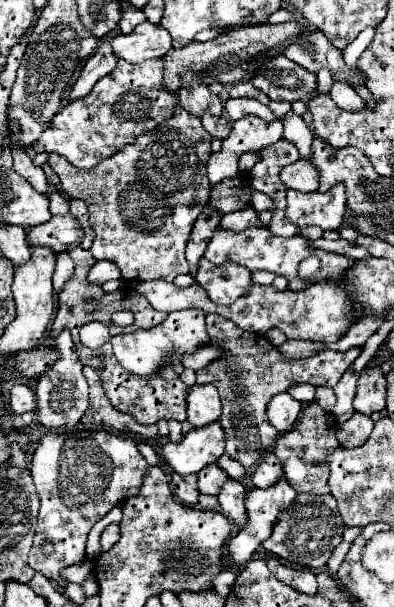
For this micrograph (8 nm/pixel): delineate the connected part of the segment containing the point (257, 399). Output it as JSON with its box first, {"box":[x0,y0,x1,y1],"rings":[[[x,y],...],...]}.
{"box":[196,314,362,470],"rings":[[[206,314],[206,328],[210,336],[208,344],[214,344],[214,338],[220,338],[222,356],[198,370],[196,378],[198,384],[214,384],[218,388],[224,412],[220,416],[220,424],[226,432],[226,454],[230,454],[248,470],[252,470],[256,462],[264,458],[264,454],[272,448],[272,442],[276,442],[278,436],[278,430],[270,426],[266,418],[266,404],[270,402],[270,398],[286,392],[288,386],[300,382],[334,388],[342,374],[348,370],[348,366],[352,366],[362,352],[360,346],[348,352],[320,350],[308,360],[290,362],[280,350],[276,350],[276,346],[266,340],[266,336],[242,330],[228,318],[220,318],[218,314]]]}

